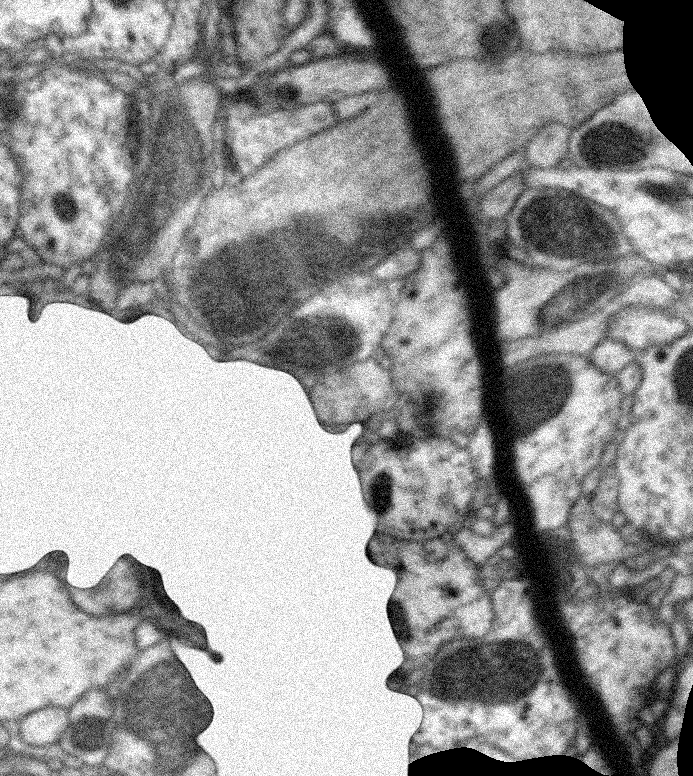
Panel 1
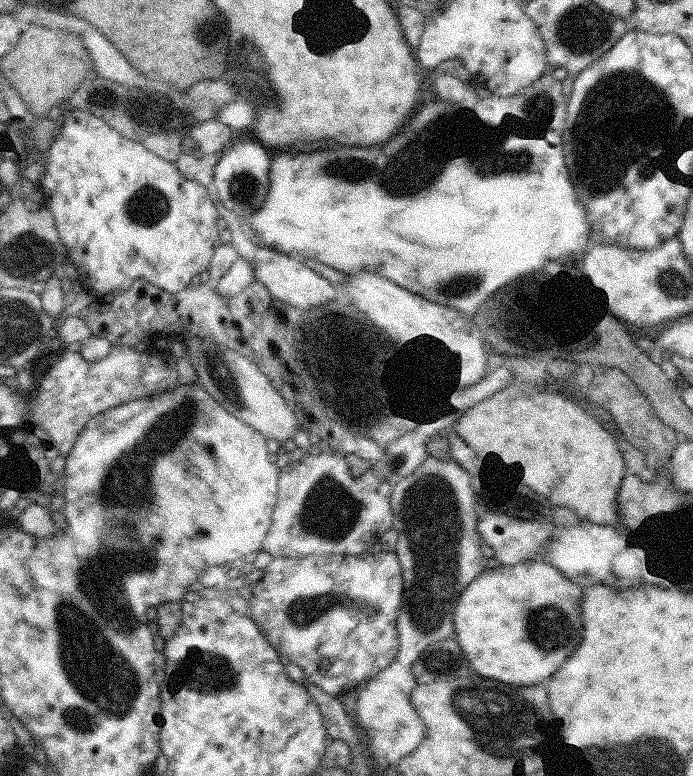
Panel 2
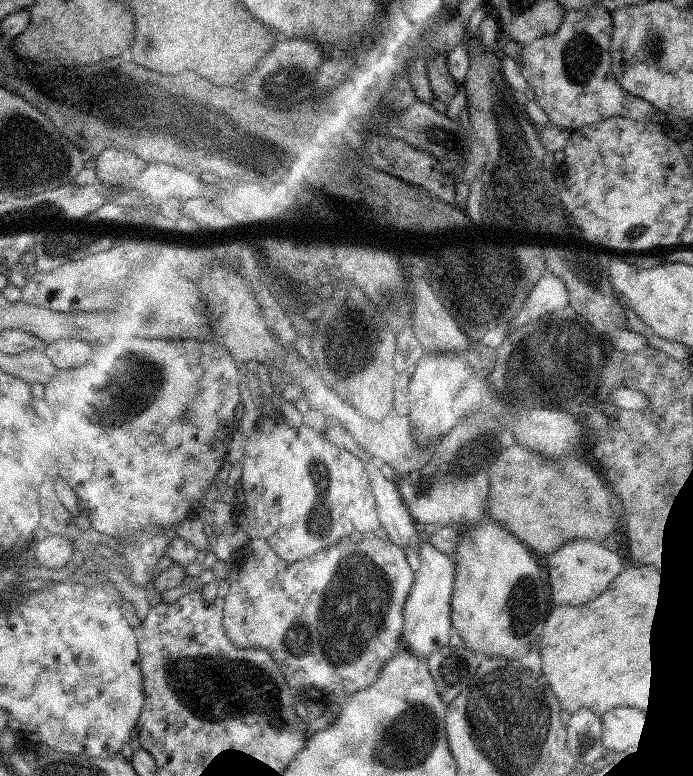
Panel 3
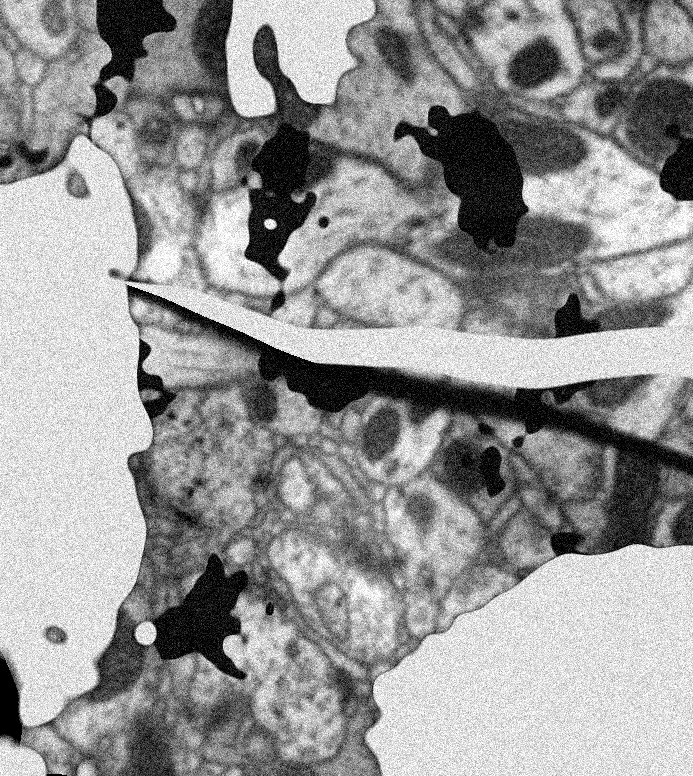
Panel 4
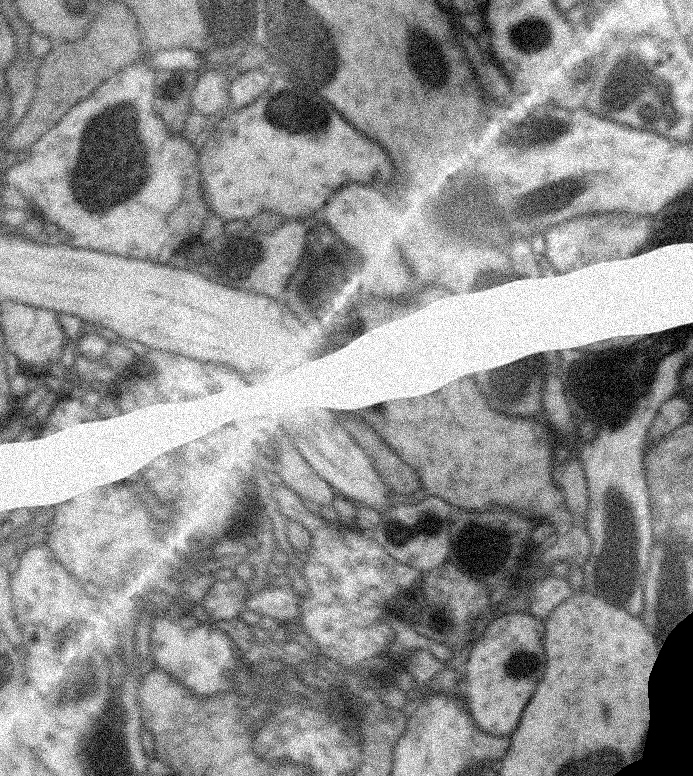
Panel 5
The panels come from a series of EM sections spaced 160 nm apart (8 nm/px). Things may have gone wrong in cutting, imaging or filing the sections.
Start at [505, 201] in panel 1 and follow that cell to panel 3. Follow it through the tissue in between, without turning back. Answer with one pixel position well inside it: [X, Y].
[204, 213]

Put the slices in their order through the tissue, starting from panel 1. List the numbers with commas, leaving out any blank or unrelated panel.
1, 3, 2, 4, 5

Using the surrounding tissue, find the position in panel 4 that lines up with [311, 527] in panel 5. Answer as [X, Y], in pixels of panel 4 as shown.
[306, 466]

